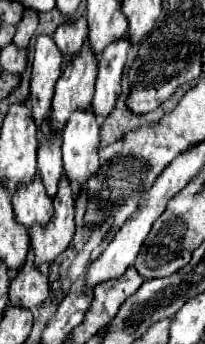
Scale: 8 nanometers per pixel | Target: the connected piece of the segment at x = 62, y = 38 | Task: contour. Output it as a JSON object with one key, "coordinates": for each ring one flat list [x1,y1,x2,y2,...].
{"coordinates":[[74,20,74,22,66,22,62,24,56,34,54,34,54,44,58,46,58,50,62,52,62,56,72,58,76,56,76,52,80,52,80,48,84,46,88,36,88,26,86,20]]}

